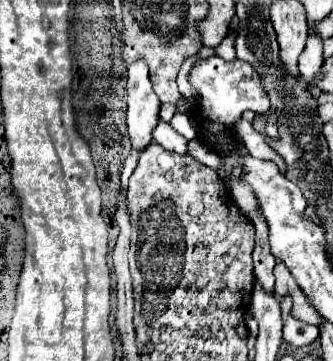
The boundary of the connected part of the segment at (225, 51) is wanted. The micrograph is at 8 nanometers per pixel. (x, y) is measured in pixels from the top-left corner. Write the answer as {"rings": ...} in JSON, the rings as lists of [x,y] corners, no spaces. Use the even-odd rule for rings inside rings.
{"rings":[[[228,32],[221,44],[215,48],[215,53],[226,61],[233,61],[236,57],[235,41],[239,32]]]}

